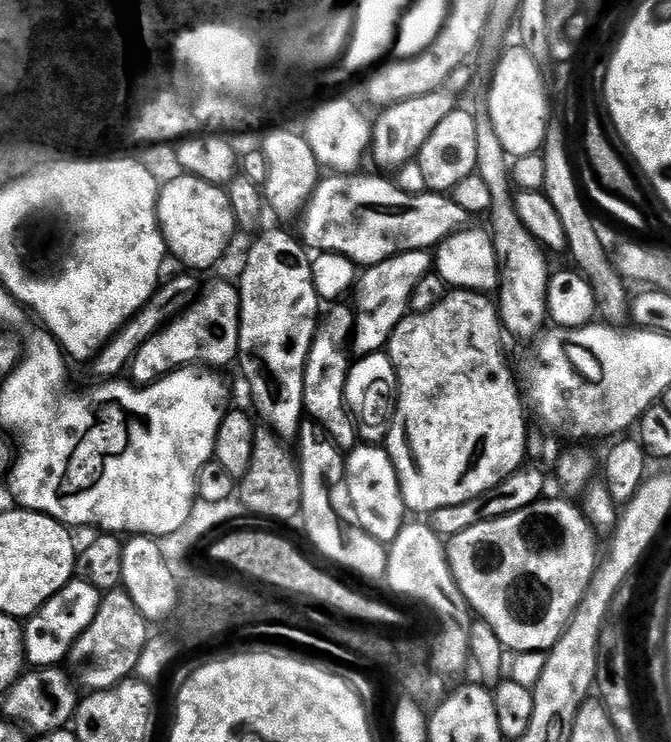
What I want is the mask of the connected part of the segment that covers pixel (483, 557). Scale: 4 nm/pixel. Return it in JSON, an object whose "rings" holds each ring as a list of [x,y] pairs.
{"rings":[[[541,498],[538,503],[514,514],[470,526],[470,530],[462,530],[462,534],[451,537],[446,544],[448,565],[466,598],[468,608],[475,615],[476,612],[480,615],[477,617],[488,624],[494,634],[498,634],[505,649],[512,654],[551,652],[560,635],[568,629],[568,621],[576,613],[576,607],[584,601],[584,596],[592,587],[592,576],[598,565],[598,542],[594,536],[568,536],[581,509],[568,505],[571,503],[564,498],[548,499]]]}

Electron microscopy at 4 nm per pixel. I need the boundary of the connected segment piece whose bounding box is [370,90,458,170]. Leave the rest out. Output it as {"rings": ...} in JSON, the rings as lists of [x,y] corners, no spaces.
{"rings":[[[443,90],[422,94],[422,98],[410,98],[406,102],[391,104],[379,113],[380,117],[371,125],[371,155],[376,155],[382,167],[399,169],[405,162],[419,157],[426,138],[434,134],[434,126],[439,126],[446,114],[457,111],[457,108],[454,97]]]}

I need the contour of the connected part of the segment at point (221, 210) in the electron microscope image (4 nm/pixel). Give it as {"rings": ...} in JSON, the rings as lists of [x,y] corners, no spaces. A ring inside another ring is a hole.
{"rings":[[[179,175],[161,187],[158,198],[156,209],[164,241],[168,244],[169,253],[188,267],[185,269],[215,269],[238,232],[231,200],[219,184],[211,184],[197,176]]]}

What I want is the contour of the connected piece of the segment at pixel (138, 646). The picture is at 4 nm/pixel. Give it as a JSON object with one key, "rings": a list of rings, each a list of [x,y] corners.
{"rings":[[[123,590],[112,592],[112,600],[101,599],[94,609],[96,617],[92,625],[89,628],[87,625],[73,644],[70,672],[81,685],[85,684],[85,689],[101,692],[121,684],[135,673],[150,637],[150,621],[140,613],[138,606],[132,608],[133,605],[134,602],[128,604],[128,594]]]}

